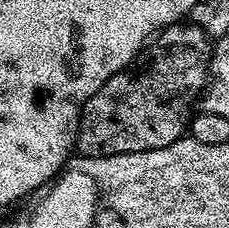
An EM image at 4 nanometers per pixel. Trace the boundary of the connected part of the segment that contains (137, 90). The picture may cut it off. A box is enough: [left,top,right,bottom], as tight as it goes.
[75,22,213,159]

